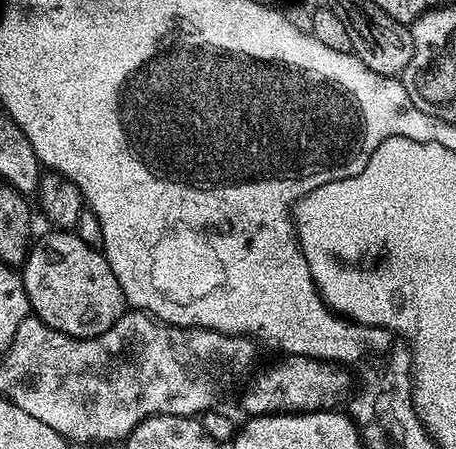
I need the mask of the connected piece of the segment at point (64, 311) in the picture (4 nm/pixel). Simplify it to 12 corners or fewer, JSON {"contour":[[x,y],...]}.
{"contour":[[52,232],[22,267],[31,313],[75,338],[126,313],[107,257]]}

